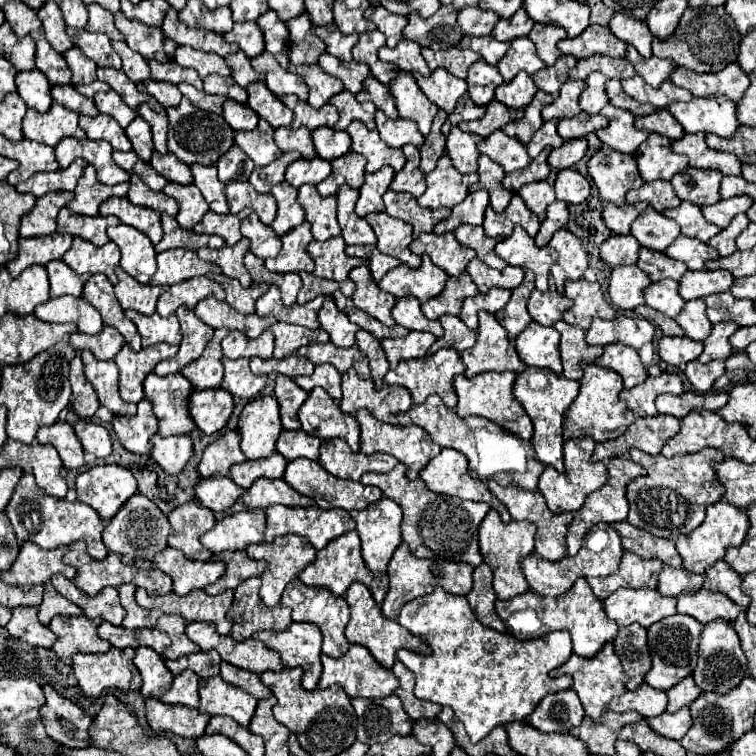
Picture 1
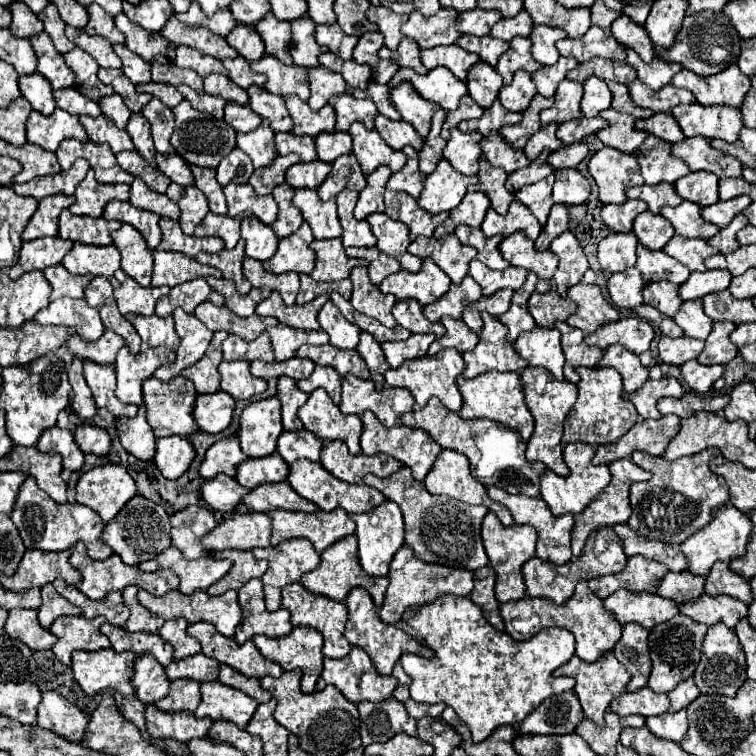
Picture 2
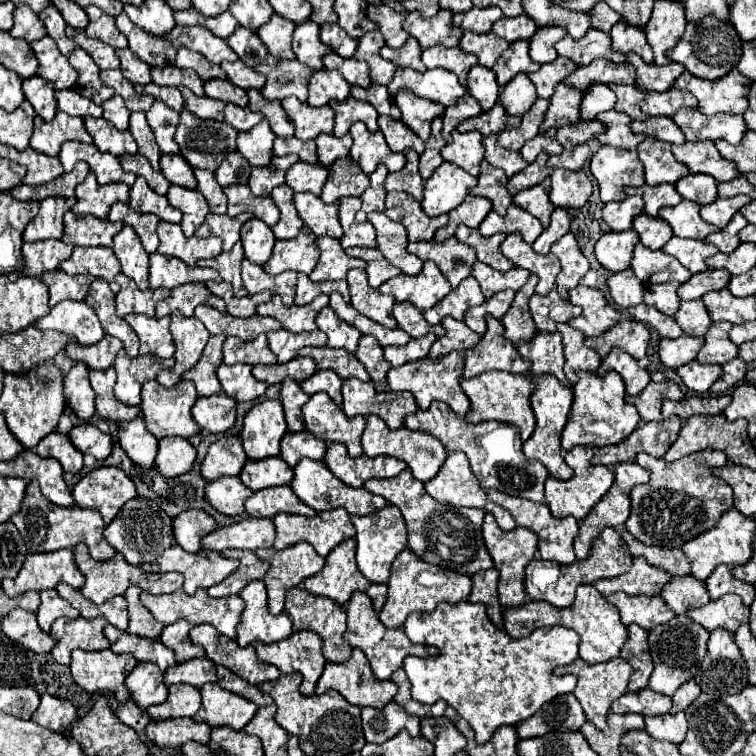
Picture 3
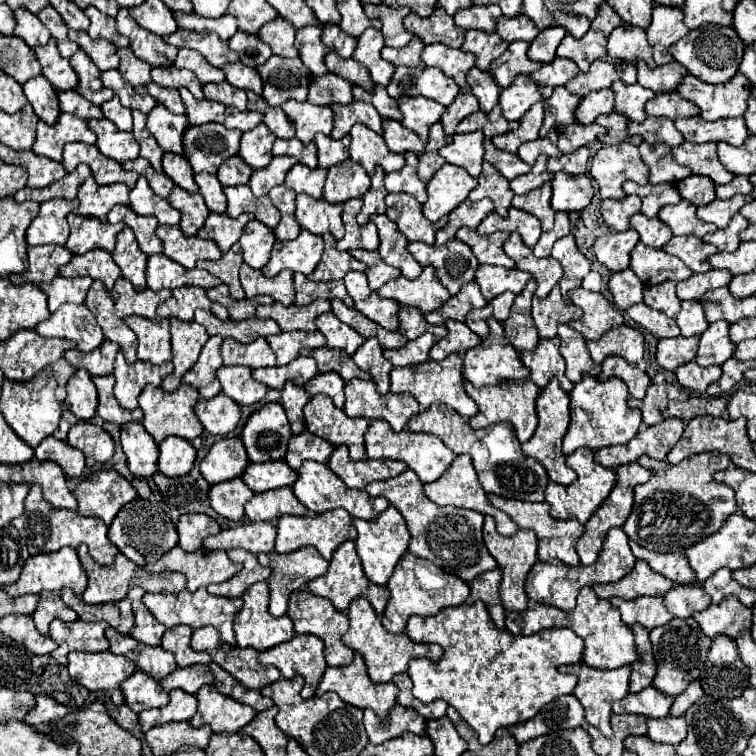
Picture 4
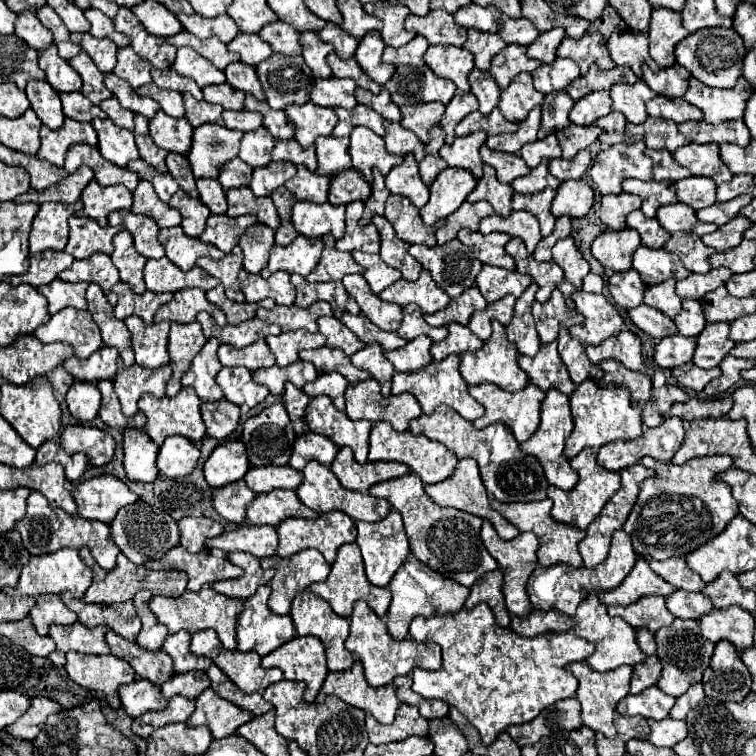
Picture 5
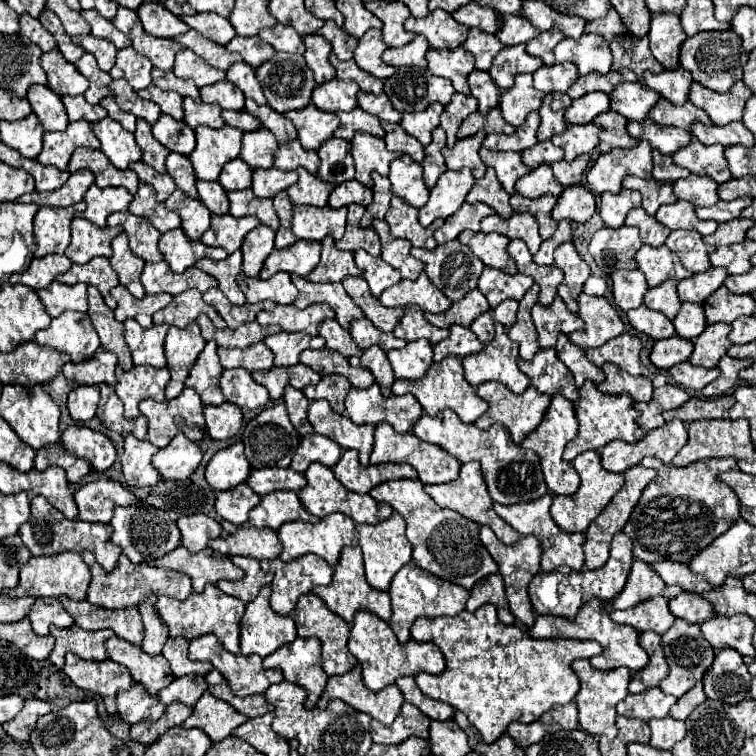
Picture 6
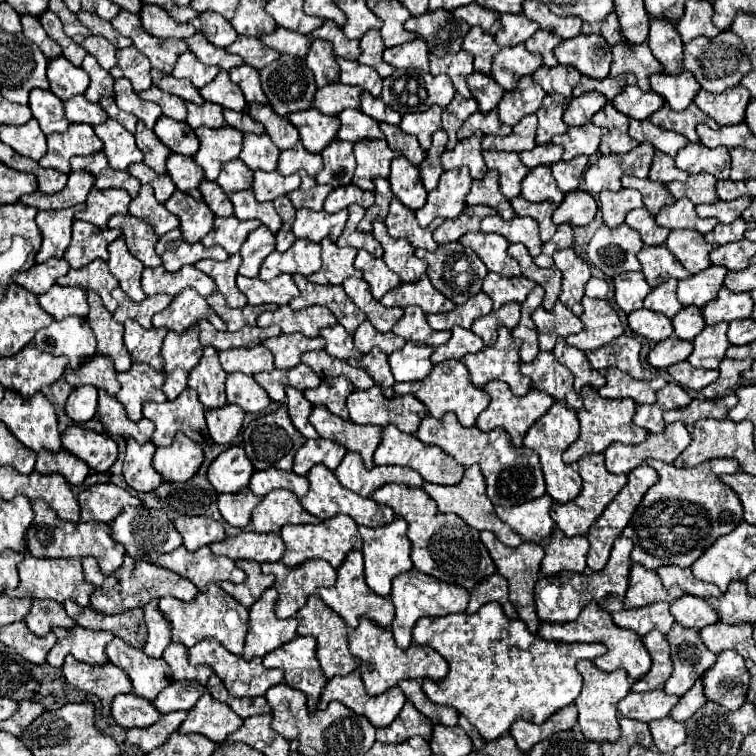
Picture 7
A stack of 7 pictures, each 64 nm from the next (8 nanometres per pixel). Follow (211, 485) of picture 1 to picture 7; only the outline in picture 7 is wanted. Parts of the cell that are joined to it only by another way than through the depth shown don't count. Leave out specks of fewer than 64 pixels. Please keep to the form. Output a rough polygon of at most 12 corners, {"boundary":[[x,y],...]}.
{"boundary":[[250,488],[220,494],[218,510],[230,526],[250,522],[260,498]]}

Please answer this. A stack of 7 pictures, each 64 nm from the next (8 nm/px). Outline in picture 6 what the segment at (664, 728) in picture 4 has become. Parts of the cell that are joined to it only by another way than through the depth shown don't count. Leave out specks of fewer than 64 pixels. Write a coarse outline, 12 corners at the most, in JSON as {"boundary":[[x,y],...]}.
{"boundary":[[672,716],[650,720],[650,744],[670,750],[686,736],[686,724]]}

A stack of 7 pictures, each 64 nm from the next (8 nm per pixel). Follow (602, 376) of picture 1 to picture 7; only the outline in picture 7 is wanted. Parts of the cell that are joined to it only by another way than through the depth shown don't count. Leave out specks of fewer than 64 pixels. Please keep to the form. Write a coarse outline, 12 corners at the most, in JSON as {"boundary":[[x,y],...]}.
{"boundary":[[584,386],[580,436],[566,464],[604,452],[612,442],[640,444],[648,430],[632,422],[630,398],[602,398]]}

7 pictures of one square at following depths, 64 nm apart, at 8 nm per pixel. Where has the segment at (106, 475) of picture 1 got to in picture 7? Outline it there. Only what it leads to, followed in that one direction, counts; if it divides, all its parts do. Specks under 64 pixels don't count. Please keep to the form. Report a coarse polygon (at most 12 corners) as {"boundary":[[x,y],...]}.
{"boundary":[[116,484],[78,494],[82,522],[108,524],[140,500]]}

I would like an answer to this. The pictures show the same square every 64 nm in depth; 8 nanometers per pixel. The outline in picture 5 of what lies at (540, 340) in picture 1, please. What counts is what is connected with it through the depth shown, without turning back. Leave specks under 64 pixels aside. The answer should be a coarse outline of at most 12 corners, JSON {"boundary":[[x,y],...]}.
{"boundary":[[542,344],[534,358],[520,356],[520,368],[540,390],[558,388],[570,396],[574,384],[556,350]]}

